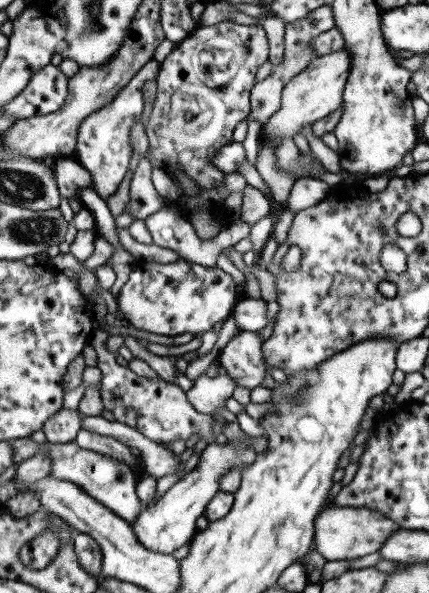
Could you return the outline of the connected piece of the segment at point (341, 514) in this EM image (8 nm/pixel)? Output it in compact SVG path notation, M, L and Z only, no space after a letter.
M324 506L314 517L314 539L312 550L318 552L326 562L332 560L352 560L366 556L371 552L378 552L382 541L394 531L398 531L392 520L382 516L376 510L366 508Z

